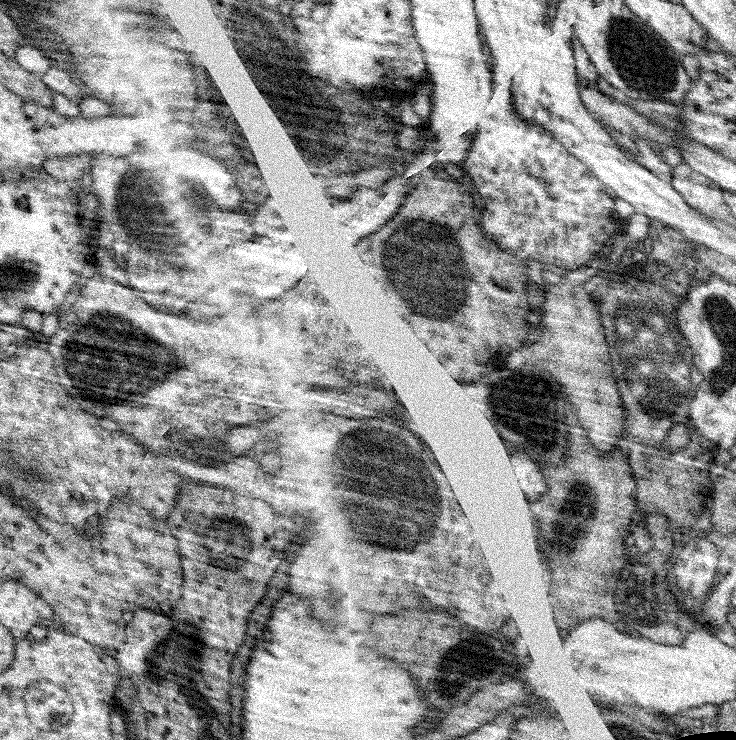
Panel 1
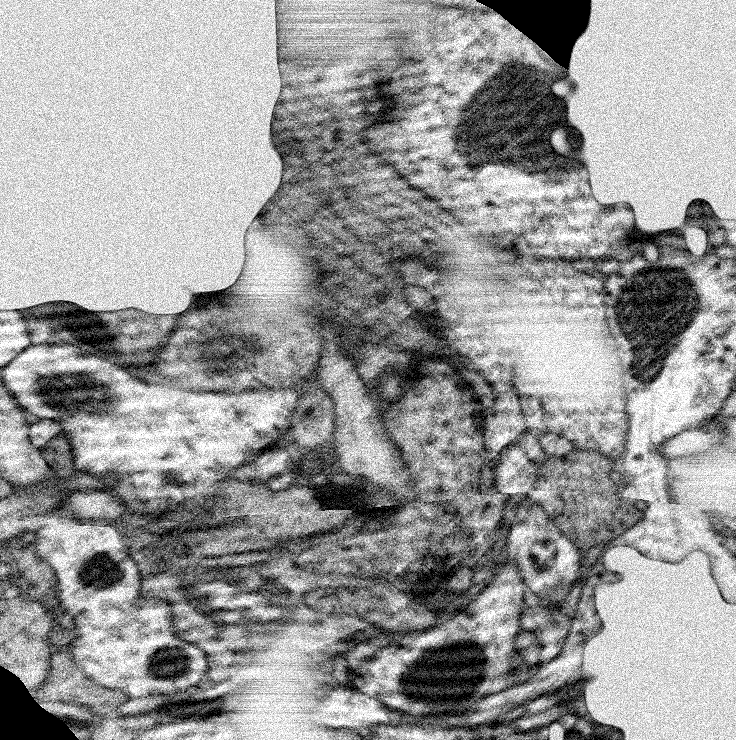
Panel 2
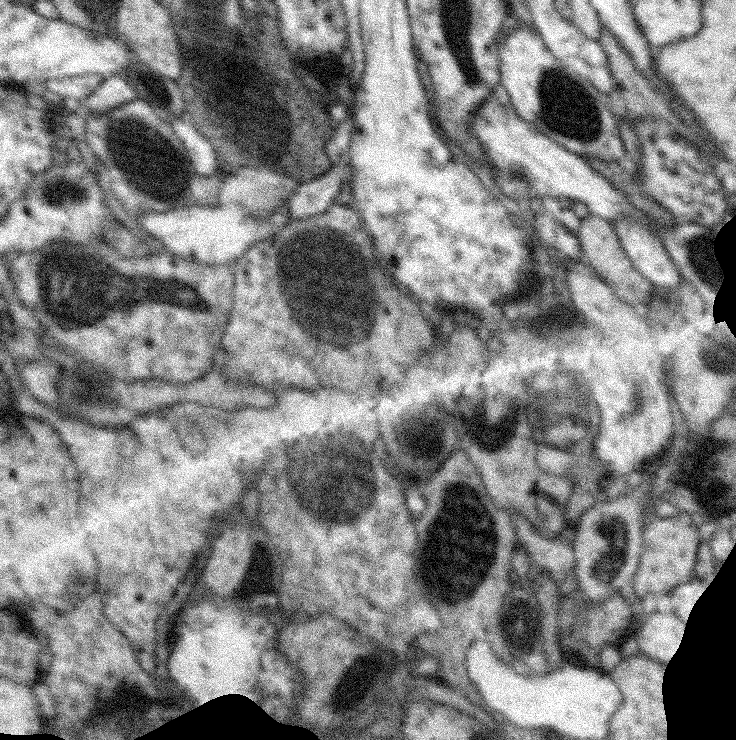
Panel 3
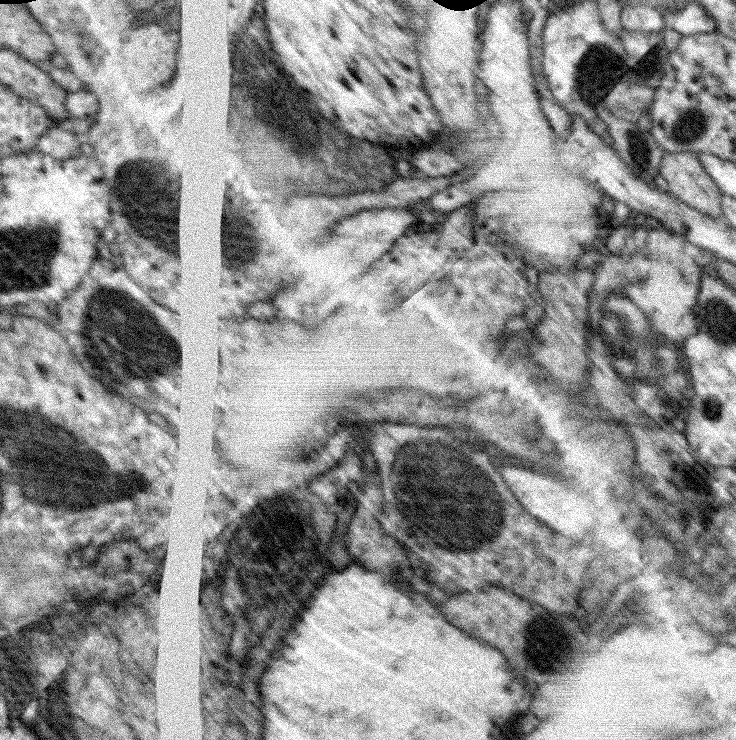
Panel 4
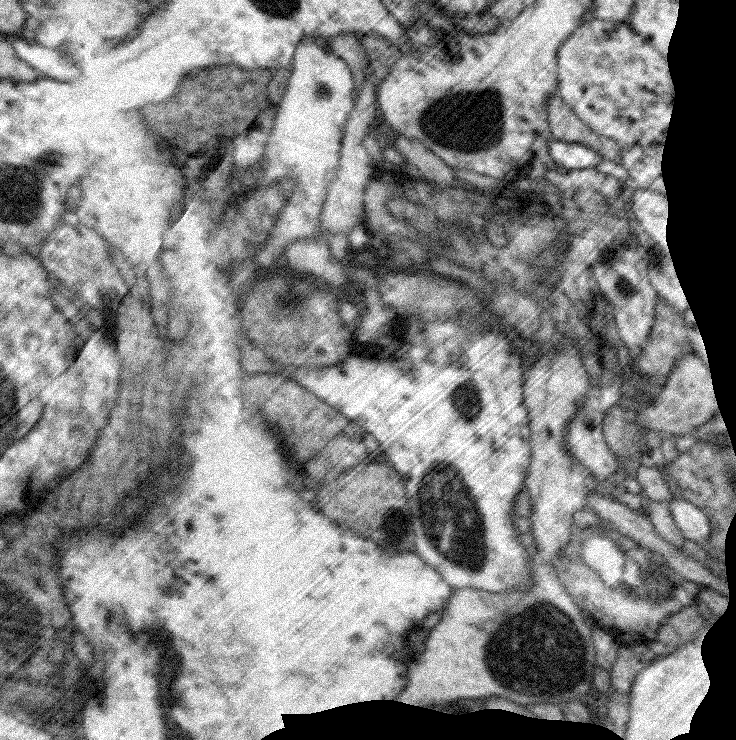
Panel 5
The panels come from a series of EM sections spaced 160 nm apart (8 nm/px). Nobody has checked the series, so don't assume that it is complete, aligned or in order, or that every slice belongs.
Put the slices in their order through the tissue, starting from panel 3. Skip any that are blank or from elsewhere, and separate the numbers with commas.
3, 1, 4, 2, 5

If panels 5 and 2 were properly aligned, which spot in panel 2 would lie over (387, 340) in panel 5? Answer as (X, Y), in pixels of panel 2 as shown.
(273, 463)

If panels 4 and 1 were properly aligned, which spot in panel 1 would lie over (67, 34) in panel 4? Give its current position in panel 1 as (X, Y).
(55, 41)

